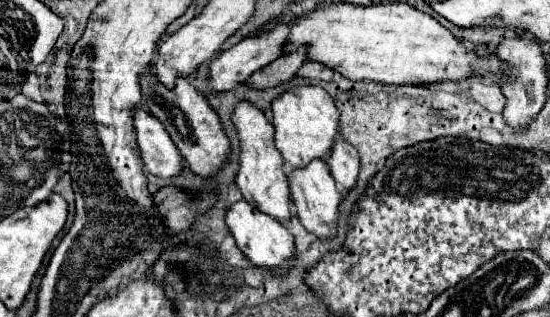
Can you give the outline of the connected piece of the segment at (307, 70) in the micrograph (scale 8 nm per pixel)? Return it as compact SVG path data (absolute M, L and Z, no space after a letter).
M304 62L300 72L296 72L298 78L316 78L316 80L330 80L332 78L332 70L326 68L324 64L318 62Z

